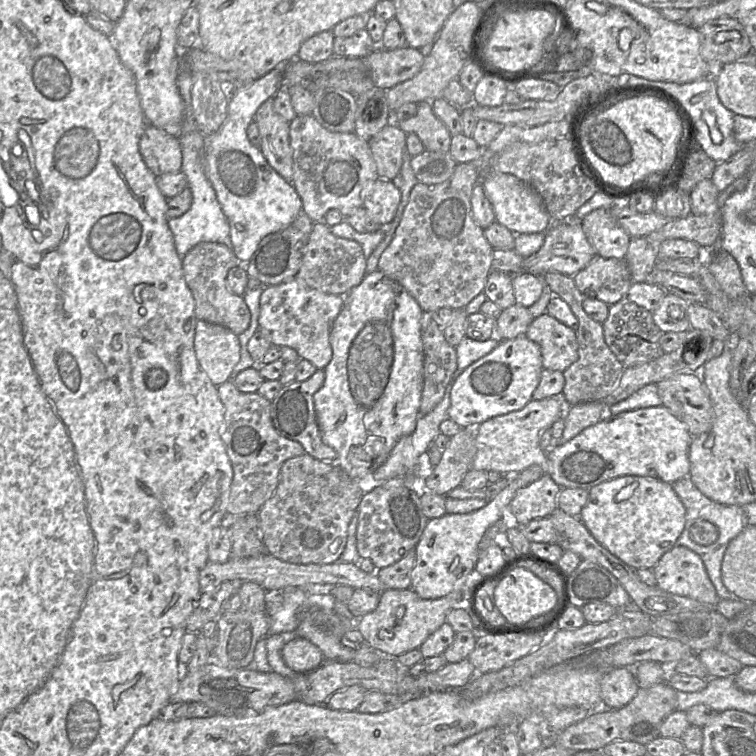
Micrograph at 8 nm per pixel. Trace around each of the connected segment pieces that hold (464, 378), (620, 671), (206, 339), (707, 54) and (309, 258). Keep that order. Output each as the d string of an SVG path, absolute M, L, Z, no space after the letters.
M525 335L501 340L489 354L469 365L456 379L450 393L451 404L448 415L461 428L478 427L484 421L522 409L531 399L537 388L543 370L540 346Z
M616 667L607 670L600 682L602 705L609 709L622 708L635 697L638 689L631 668Z
M197 320L194 349L200 367L215 386L230 380L232 370L240 360L238 335L227 327Z
M732 17L710 20L699 27L700 54L709 65L749 61L753 49L744 27Z
M324 221L314 223L308 243L304 250L296 279L306 287L322 293L346 295L358 286L366 271L367 259L361 245L355 240L335 236Z

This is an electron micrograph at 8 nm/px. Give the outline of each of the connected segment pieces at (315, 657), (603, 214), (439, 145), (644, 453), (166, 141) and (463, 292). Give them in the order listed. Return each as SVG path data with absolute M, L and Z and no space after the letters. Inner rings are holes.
M297 637L286 643L281 650L281 655L285 664L298 673L314 670L325 661L321 650L302 637Z
M609 209L593 210L582 219L581 225L596 255L625 259L631 237L616 223Z
M431 102L417 103L416 114L397 123L397 126L407 133L415 133L420 138L425 149L438 152L449 152L451 134L445 124L434 114Z
M664 405L605 416L571 440L554 444L547 453L549 471L562 488L591 489L612 478L636 475L670 484L689 476L689 447L693 435Z
M147 125L140 138L139 150L145 164L156 177L181 171L179 139L166 131Z
M484 157L457 163L451 177L439 184L417 183L378 268L398 281L425 313L440 308L463 309L483 292L491 272L494 248L472 216L473 187L484 172Z

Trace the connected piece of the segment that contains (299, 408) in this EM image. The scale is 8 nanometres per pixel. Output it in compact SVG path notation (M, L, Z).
M317 369L305 381L293 381L284 385L271 401L271 419L281 436L299 442L310 456L325 462L336 462L336 451L322 440L314 408L313 395L322 387L324 380L324 370Z

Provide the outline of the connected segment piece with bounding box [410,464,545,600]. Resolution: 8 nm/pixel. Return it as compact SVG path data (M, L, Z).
M534 464L515 474L508 485L486 506L467 514L448 514L430 519L416 545L416 561L411 572L411 587L423 599L439 599L452 592L467 593L475 575L480 543L489 527L507 519L510 503L517 490L544 475L540 465Z

